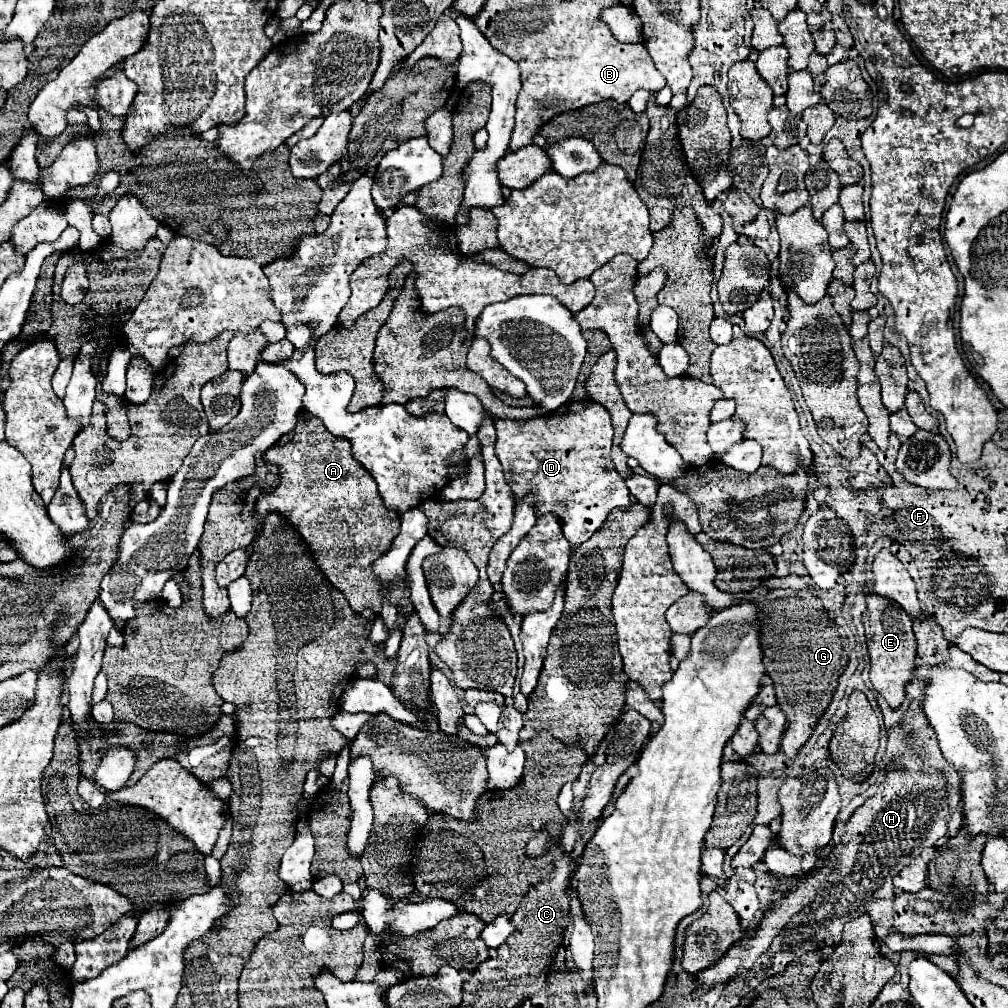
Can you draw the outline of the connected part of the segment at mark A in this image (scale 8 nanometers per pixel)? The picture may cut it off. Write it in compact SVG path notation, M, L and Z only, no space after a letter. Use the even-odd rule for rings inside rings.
M302 410L298 414L296 428L280 438L280 442L276 442L276 446L266 452L266 458L280 468L280 486L276 486L276 490L264 494L256 502L256 522L262 524L268 510L282 514L304 536L316 564L326 574L330 584L344 594L350 608L358 614L366 608L378 614L382 610L382 598L380 582L376 582L376 574L372 574L372 562L380 558L380 554L384 554L388 546L392 546L392 538L396 536L396 532L400 532L400 514L396 514L394 510L386 510L374 478L352 458L350 442L344 442L344 438L330 434L320 418Z

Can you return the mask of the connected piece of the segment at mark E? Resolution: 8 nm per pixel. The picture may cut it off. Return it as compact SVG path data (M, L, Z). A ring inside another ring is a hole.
M876 594L866 596L868 608L862 616L866 638L868 638L868 652L870 652L870 680L874 688L884 696L892 710L900 708L904 702L904 688L912 680L916 670L916 638L912 632L912 618L896 606L896 602L888 598L880 598Z

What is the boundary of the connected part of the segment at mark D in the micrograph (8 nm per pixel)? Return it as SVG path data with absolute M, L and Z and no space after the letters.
M572 400L560 406L556 412L532 420L496 420L496 432L496 456L504 468L504 478L512 488L512 496L520 500L524 494L536 494L536 518L548 512L556 514L562 524L564 538L568 538L572 550L600 530L612 510L628 510L632 504L630 490L610 458L614 426L604 406L588 400Z

